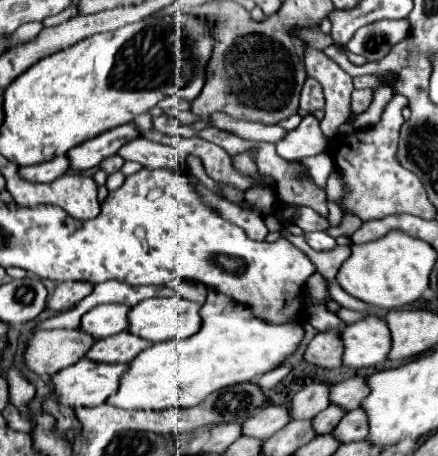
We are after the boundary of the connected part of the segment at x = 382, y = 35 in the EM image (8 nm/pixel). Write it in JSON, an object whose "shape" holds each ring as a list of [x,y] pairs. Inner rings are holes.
{"shape":[[[378,20],[356,30],[346,48],[354,54],[364,56],[368,62],[378,62],[390,52],[392,44],[410,36],[408,20]]]}

